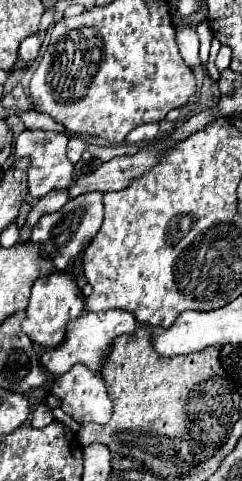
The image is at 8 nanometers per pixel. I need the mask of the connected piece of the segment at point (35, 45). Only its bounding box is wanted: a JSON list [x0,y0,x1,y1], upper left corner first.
[19,32,45,63]

